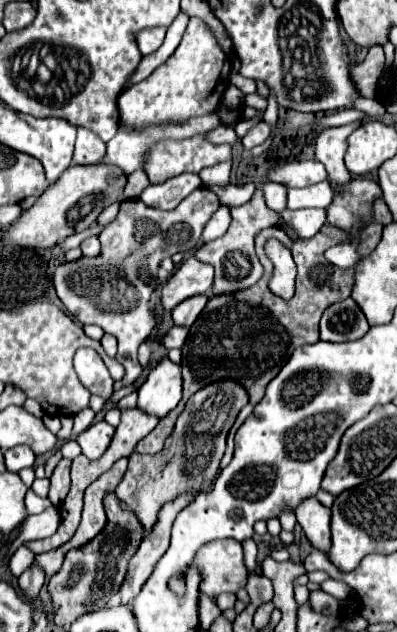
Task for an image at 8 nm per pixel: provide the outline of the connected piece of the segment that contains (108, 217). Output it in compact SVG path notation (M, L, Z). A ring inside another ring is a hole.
M118 199L118 201L116 201L116 203L112 203L112 205L108 205L108 207L102 211L102 215L100 215L98 223L100 223L100 225L108 225L110 221L114 221L114 217L118 215L120 203L122 203L122 199Z

